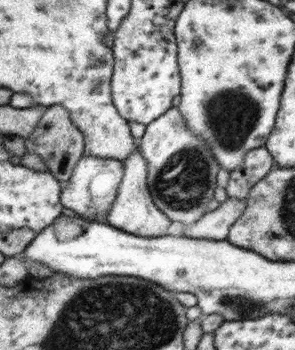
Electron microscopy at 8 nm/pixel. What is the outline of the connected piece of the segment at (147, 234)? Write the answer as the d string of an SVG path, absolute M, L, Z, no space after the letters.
M139 140L135 144L133 155L129 156L124 162L124 174L121 178L121 184L117 190L117 198L109 210L105 220L115 228L123 232L129 232L135 236L145 238L157 238L165 236L167 228L171 226L172 220L163 214L156 204L153 204L153 198L147 186L147 166L146 161L140 154L141 148Z

